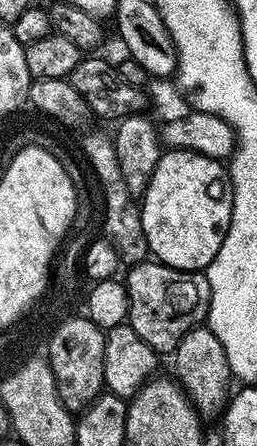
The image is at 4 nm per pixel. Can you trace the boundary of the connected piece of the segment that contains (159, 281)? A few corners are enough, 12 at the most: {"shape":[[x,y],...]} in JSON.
{"shape":[[158,260],[125,277],[127,322],[157,352],[211,307],[203,272]]}

